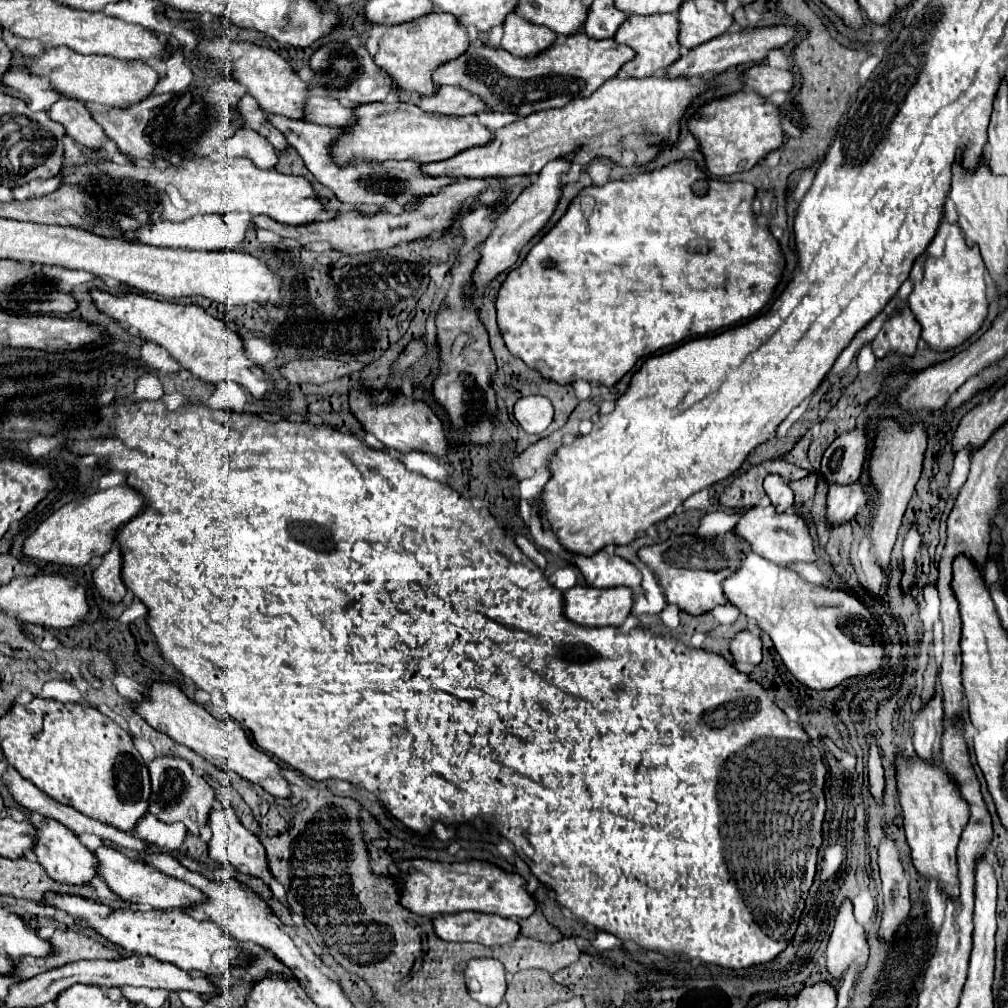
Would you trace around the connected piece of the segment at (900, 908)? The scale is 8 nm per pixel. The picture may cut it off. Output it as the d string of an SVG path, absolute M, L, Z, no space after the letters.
M884 838L878 848L878 866L882 876L884 904L886 904L880 934L886 940L892 940L894 930L910 912L910 898L908 898L908 880L900 862L900 854L890 838Z

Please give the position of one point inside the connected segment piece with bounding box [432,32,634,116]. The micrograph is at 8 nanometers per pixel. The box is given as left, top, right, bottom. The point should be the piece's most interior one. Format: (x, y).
(572, 68)

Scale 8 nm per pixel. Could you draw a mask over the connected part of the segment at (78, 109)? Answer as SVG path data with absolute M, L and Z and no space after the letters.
M60 98L58 102L52 104L48 110L48 116L56 122L60 122L66 130L66 134L76 142L86 148L100 148L100 142L106 140L102 128L98 122L92 118L88 112L86 104L80 100L64 100Z

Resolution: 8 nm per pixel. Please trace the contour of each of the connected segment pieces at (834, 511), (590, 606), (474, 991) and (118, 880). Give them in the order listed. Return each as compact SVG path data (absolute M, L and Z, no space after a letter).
M848 484L844 488L830 486L826 494L826 522L832 528L846 524L850 518L856 516L858 508L868 502L868 496L864 494L862 486Z
M574 586L564 592L564 616L580 626L620 626L632 610L632 594L626 588L598 590L592 586Z
M476 958L466 968L470 998L484 1006L498 1006L506 992L504 966L494 958Z
M102 844L92 854L98 860L98 866L96 866L98 878L114 894L118 894L126 902L132 902L132 904L148 904L148 906L154 906L158 910L164 910L164 908L186 908L186 906L192 906L196 902L202 902L204 900L204 894L198 888L190 886L188 882L170 878L164 872L160 872L160 870L156 870L156 868L144 864L144 862L138 862L138 860L132 860L132 858L124 856L116 848L110 848L110 846L104 846Z

